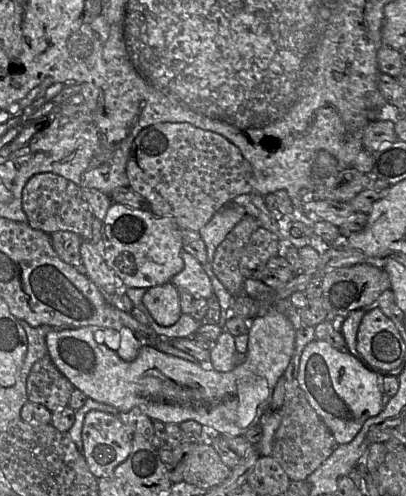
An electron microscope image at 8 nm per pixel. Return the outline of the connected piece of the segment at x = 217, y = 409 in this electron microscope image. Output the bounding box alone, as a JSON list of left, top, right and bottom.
[46,310,295,437]

